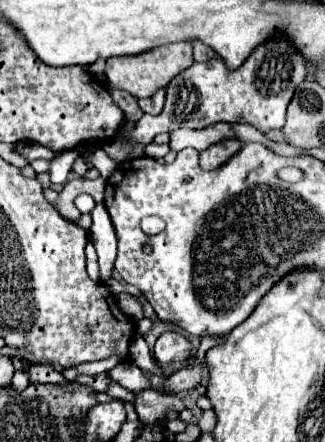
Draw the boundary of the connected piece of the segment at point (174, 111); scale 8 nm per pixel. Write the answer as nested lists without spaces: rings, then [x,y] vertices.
[[[271,39],[259,45],[235,71],[227,71],[221,59],[195,63],[167,85],[167,101],[161,115],[143,115],[129,137],[117,133],[115,141],[107,141],[107,145],[103,145],[103,151],[115,161],[125,161],[129,159],[133,145],[149,145],[157,133],[171,133],[179,127],[205,129],[215,123],[247,123],[261,133],[281,129],[285,125],[285,111],[295,87],[305,77],[307,63],[303,55],[285,39]]]

